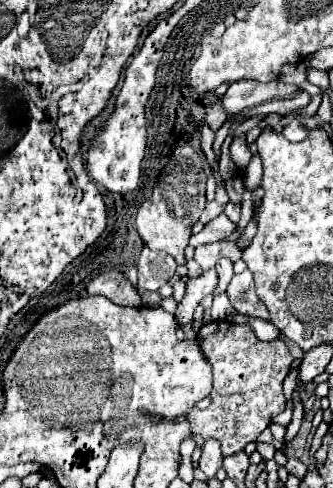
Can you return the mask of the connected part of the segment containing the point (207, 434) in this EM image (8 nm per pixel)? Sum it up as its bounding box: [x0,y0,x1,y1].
[187,320,293,456]

